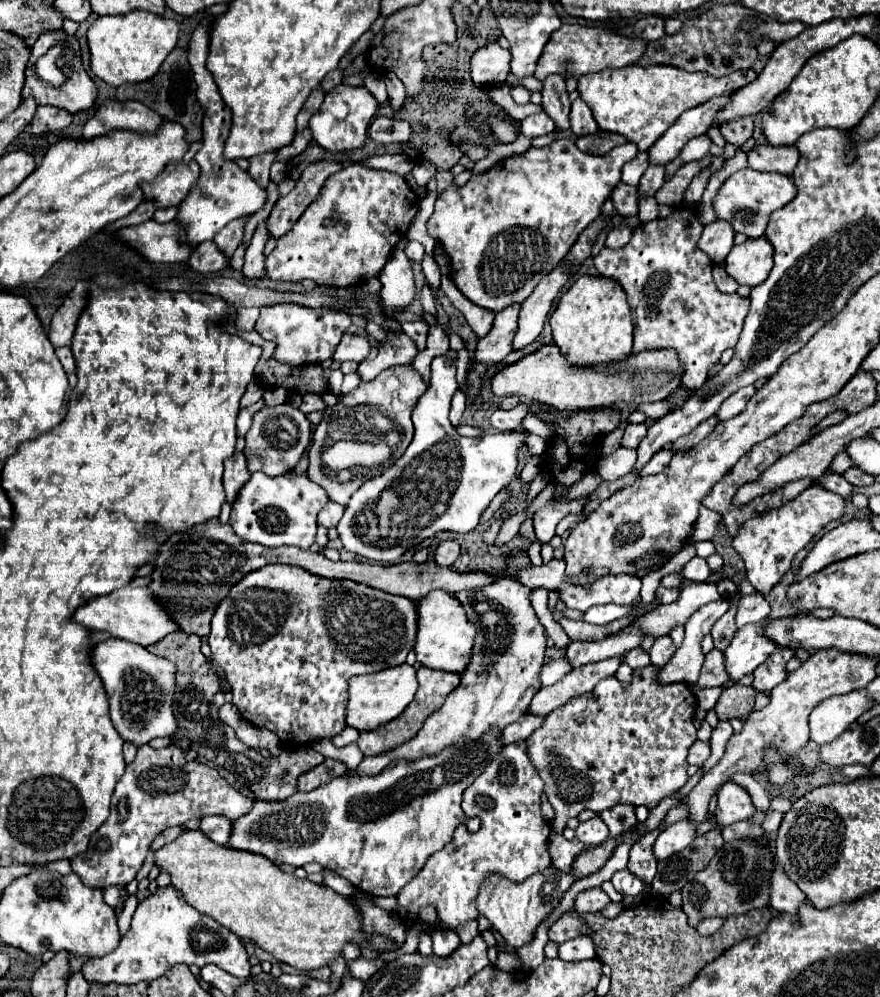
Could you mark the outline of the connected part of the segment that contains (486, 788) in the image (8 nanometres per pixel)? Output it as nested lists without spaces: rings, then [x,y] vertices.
[[[517,741],[513,745],[503,747],[501,753],[475,779],[475,783],[471,787],[467,787],[463,793],[465,817],[479,817],[481,829],[475,833],[469,833],[469,829],[461,823],[453,833],[453,841],[449,841],[449,845],[445,849],[433,853],[427,859],[425,867],[417,873],[417,877],[413,877],[413,881],[405,889],[401,889],[401,893],[397,895],[397,901],[399,901],[397,913],[401,915],[401,919],[411,923],[419,917],[421,907],[433,905],[439,921],[449,929],[457,929],[459,925],[467,923],[469,919],[479,917],[479,911],[475,907],[475,897],[477,897],[477,889],[479,889],[483,877],[487,877],[489,873],[495,871],[511,881],[525,881],[529,875],[549,867],[551,857],[547,851],[547,837],[551,833],[551,827],[541,815],[541,793],[543,793],[543,781],[537,775],[537,769],[533,767],[533,763],[529,761],[529,757],[525,753],[525,741]]]

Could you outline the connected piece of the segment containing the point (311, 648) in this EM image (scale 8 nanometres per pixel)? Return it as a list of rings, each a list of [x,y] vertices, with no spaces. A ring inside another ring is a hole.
[[[265,565],[249,575],[245,575],[231,591],[229,595],[219,603],[217,613],[211,621],[211,635],[207,637],[207,643],[211,647],[211,667],[221,667],[225,671],[225,681],[231,687],[233,693],[233,705],[239,709],[239,713],[253,723],[259,729],[273,731],[279,737],[279,743],[283,749],[297,749],[301,745],[311,745],[321,739],[333,739],[339,735],[347,723],[345,723],[345,707],[347,707],[347,681],[355,675],[365,675],[365,673],[377,673],[393,665],[405,663],[407,653],[415,645],[415,633],[417,633],[417,611],[415,603],[405,597],[389,595],[385,591],[377,591],[373,587],[363,589],[361,583],[355,581],[331,581],[327,577],[317,577],[301,567],[291,567],[291,565]],[[263,583],[281,583],[277,589],[269,589]]]

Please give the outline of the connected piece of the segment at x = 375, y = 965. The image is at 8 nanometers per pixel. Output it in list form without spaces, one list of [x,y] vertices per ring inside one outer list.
[[[359,957],[357,961],[351,961],[351,963],[349,963],[347,971],[349,971],[353,977],[357,977],[357,979],[367,981],[367,979],[369,979],[377,969],[381,969],[381,967],[383,967],[383,961],[379,961],[379,959],[367,961],[367,959]]]

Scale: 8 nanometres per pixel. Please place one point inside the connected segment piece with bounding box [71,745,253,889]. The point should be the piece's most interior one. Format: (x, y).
(159, 790)

